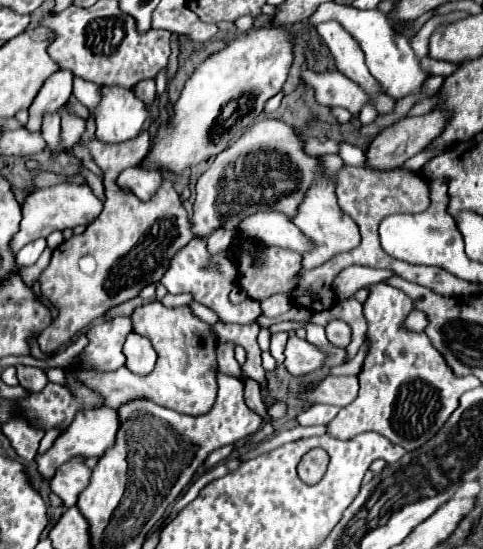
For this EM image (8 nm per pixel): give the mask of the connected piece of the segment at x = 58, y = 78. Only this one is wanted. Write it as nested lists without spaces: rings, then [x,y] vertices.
[[[57,70],[55,74],[51,74],[29,108],[29,122],[25,128],[29,132],[37,132],[41,128],[43,112],[57,112],[63,104],[67,104],[71,96],[71,86],[73,74],[69,70]]]

